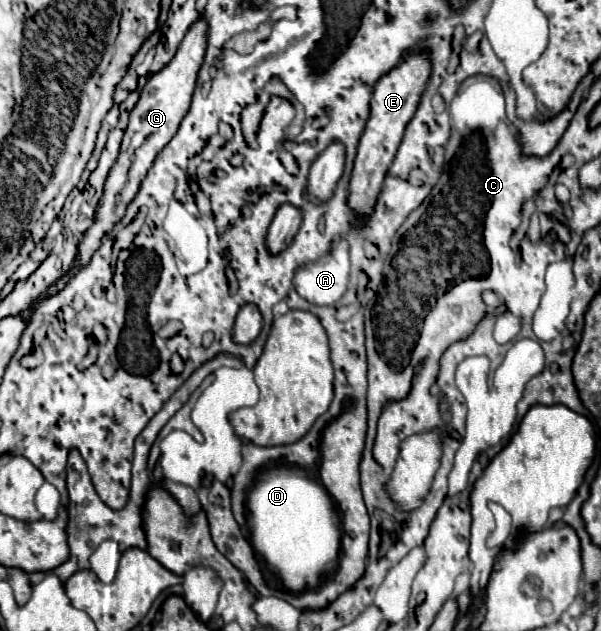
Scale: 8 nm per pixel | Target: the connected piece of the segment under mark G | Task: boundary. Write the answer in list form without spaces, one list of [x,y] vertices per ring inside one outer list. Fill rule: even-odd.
[[[197,21],[191,25],[191,29],[187,31],[185,39],[181,41],[175,57],[169,61],[169,65],[165,65],[161,71],[153,73],[147,81],[147,85],[143,87],[141,91],[141,97],[137,101],[137,105],[133,107],[131,115],[129,115],[129,125],[125,129],[125,135],[123,135],[123,143],[121,143],[121,151],[119,151],[119,157],[115,161],[115,165],[111,167],[109,171],[109,177],[105,181],[105,189],[103,189],[103,197],[97,205],[97,211],[95,211],[95,221],[93,225],[83,233],[81,241],[79,241],[79,247],[77,247],[77,255],[71,263],[71,269],[61,275],[47,291],[45,291],[45,297],[51,297],[59,291],[65,289],[65,285],[77,275],[79,269],[87,267],[93,253],[101,247],[103,243],[103,237],[113,231],[113,227],[123,219],[125,215],[125,209],[127,205],[135,199],[147,171],[153,167],[153,161],[155,157],[159,155],[159,151],[171,141],[171,137],[177,133],[177,127],[181,123],[181,119],[185,117],[187,109],[189,109],[189,103],[191,103],[191,93],[193,93],[193,87],[195,87],[195,77],[197,77],[197,71],[199,71],[199,65],[203,63],[203,53],[205,53],[205,31],[207,31],[207,25],[205,21]]]

